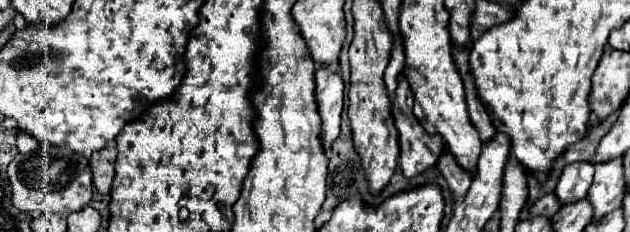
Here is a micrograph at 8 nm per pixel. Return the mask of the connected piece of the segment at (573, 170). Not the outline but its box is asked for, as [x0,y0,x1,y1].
[554,162,594,206]

